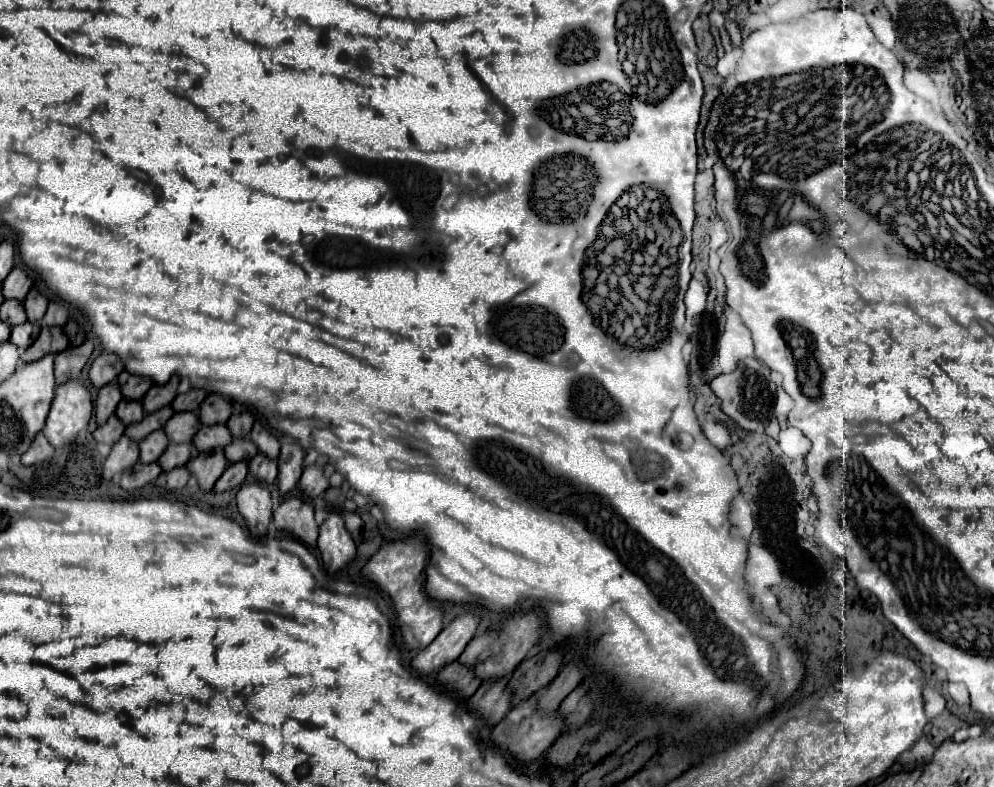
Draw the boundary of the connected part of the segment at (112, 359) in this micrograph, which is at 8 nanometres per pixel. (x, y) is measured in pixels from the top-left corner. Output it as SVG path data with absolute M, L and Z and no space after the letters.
M100 354L90 366L90 382L94 388L102 388L106 384L112 384L122 370L124 370L124 366L118 356Z

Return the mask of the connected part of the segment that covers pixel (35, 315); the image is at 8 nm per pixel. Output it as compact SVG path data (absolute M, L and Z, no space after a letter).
M32 288L32 290L28 292L26 300L24 300L26 318L28 318L32 324L40 322L40 320L44 318L44 314L46 314L46 306L48 306L48 300L46 300L36 288Z

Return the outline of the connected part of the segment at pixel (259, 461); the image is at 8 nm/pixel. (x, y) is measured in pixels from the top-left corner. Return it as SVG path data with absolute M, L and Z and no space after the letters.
M256 454L248 464L248 472L256 482L272 484L278 476L278 466L274 460L268 460L264 454Z

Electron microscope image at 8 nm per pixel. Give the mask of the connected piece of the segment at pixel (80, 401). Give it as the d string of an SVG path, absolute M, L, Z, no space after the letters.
M80 380L58 386L42 434L54 448L74 442L78 432L88 426L92 416L92 398Z

